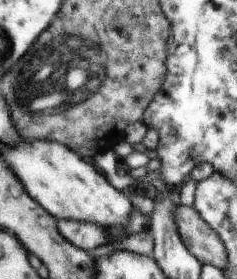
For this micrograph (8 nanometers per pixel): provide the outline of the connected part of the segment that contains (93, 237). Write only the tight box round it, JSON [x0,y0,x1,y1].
[56,219,108,252]

